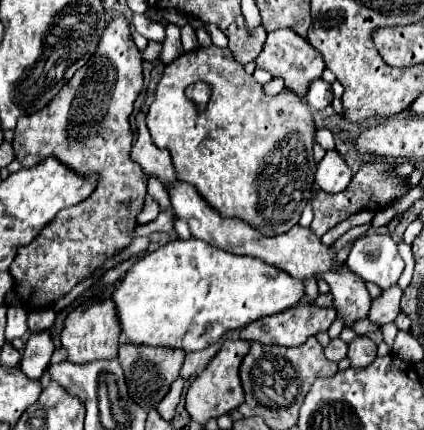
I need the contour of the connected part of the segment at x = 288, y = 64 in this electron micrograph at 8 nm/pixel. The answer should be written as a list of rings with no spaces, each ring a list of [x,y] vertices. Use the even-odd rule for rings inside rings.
[[[283,28],[267,34],[267,42],[263,46],[263,52],[255,58],[255,64],[257,64],[257,68],[269,70],[277,78],[283,78],[285,88],[289,92],[297,94],[301,100],[305,98],[311,82],[321,78],[321,74],[325,70],[323,56],[317,50],[313,50],[307,40],[299,38],[299,34],[295,34],[293,30],[283,30]]]

